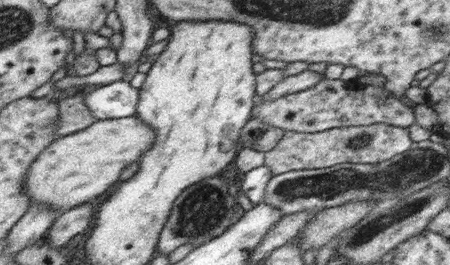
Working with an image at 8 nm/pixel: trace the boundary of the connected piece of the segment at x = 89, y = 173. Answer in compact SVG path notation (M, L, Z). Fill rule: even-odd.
M132 116L129 118L122 119L107 119L107 120L98 120L95 124L87 127L83 132L79 131L65 137L59 137L56 141L57 143L53 143L51 147L47 148L41 157L34 162L34 164L30 167L28 171L28 175L26 175L26 179L24 179L24 186L26 187L26 192L32 199L31 205L35 202L41 202L44 204L49 204L52 208L55 208L61 213L65 213L65 211L73 209L81 204L87 203L91 201L91 199L97 199L97 197L101 197L101 193L105 193L105 191L109 191L111 189L111 185L115 185L117 181L119 181L119 177L121 177L121 173L123 173L123 168L129 167L131 163L137 163L151 148L153 148L153 143L156 143L157 139L157 131L153 129L153 127L149 127L147 123L143 123L141 119L137 116Z

